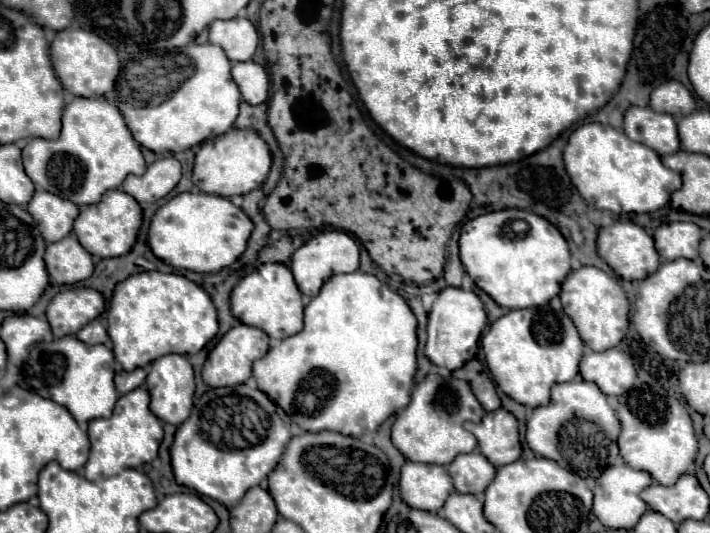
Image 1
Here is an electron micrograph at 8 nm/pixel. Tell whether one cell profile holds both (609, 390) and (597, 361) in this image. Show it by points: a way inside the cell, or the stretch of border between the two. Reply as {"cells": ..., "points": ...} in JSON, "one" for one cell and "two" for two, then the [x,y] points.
{"cells":"one","points":[[602,371]]}

